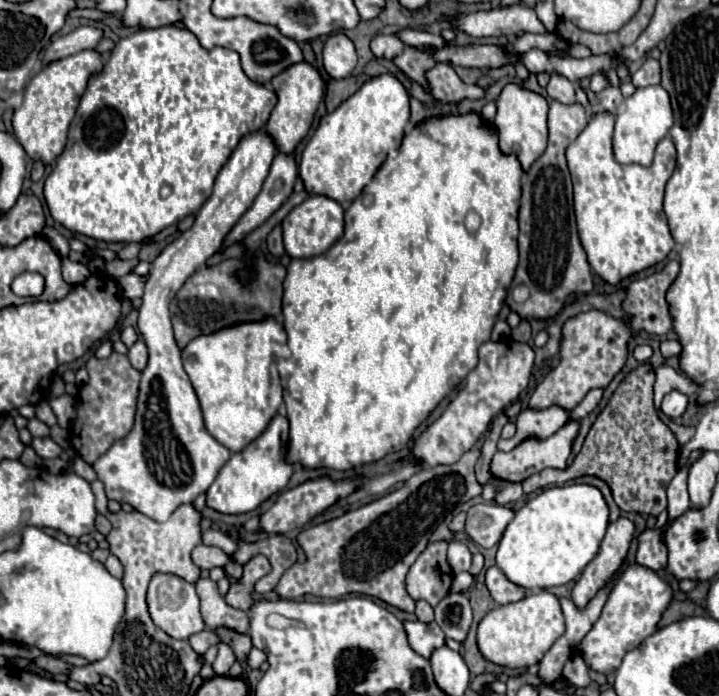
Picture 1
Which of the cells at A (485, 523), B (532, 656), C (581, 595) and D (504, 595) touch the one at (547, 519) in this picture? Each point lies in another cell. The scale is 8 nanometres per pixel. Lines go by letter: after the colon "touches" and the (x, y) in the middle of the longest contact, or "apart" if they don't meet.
A: touches (504, 529)
B: touches (540, 589)
C: touches (597, 552)
D: touches (509, 579)

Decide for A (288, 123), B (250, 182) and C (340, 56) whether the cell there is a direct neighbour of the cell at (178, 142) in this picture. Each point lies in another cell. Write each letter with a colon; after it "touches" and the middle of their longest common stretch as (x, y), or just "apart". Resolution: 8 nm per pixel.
A: touches (275, 104)
B: touches (223, 166)
C: apart

